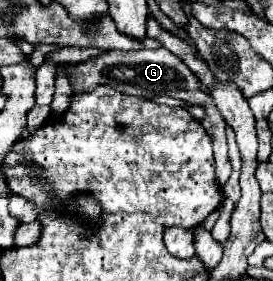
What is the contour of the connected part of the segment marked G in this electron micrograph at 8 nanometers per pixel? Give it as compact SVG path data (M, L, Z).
M161 48L161 50L135 50L135 52L105 52L99 58L93 58L89 62L77 64L71 72L71 84L73 84L73 92L89 92L99 84L107 84L113 86L117 92L123 94L133 94L133 96L153 96L153 94L167 94L197 106L205 108L205 118L203 118L203 128L205 132L209 132L209 138L213 142L213 154L215 160L215 180L219 185L225 184L228 180L232 167L227 158L227 138L225 138L225 120L221 118L211 94L201 90L201 82L199 78L169 50Z

